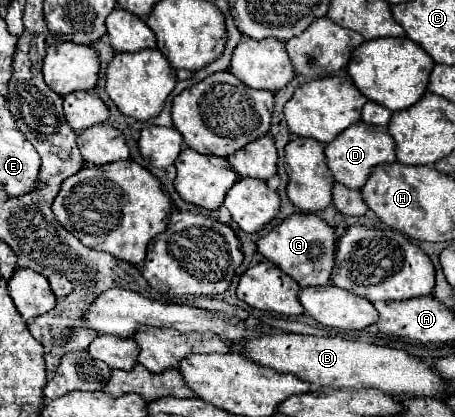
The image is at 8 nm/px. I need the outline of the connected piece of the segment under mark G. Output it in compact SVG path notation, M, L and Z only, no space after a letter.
M291 214L269 234L261 236L257 246L269 262L289 274L301 288L331 284L331 270L335 264L335 230L317 214Z

